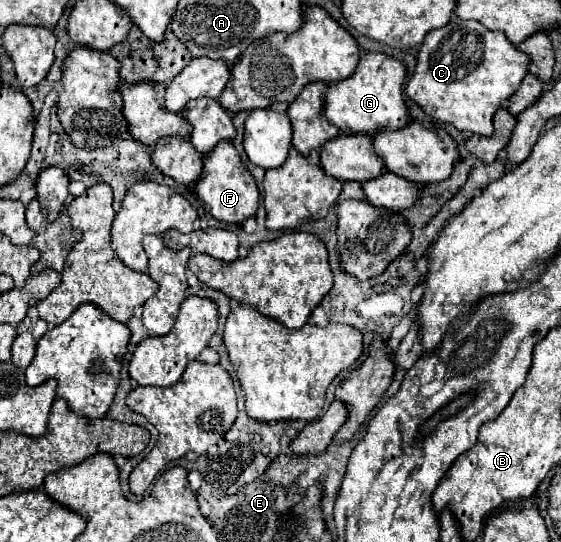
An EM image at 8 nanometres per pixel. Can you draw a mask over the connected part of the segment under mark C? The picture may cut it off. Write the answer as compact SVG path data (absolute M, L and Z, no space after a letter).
M450 19L448 25L426 35L406 93L434 119L488 137L494 133L494 113L518 89L526 73L528 55L518 51L502 31L490 31L476 21Z

